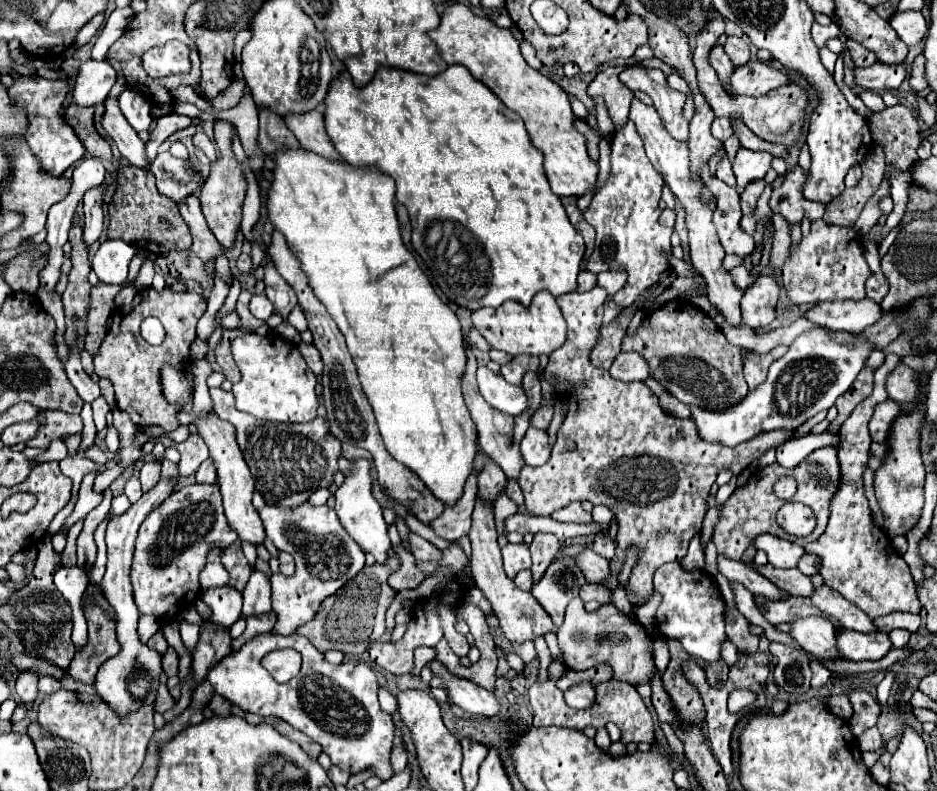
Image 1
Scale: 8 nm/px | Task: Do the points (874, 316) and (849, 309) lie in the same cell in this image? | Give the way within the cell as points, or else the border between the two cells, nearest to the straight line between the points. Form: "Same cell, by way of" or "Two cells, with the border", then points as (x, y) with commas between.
Same cell, by way of (862, 314)

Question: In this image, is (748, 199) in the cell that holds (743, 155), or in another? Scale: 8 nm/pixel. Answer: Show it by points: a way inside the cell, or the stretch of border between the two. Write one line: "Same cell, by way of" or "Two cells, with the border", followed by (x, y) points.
Two cells, with the border (739, 195), (743, 194), (744, 190), (747, 189), (749, 185), (752, 185), (754, 182), (764, 179)

